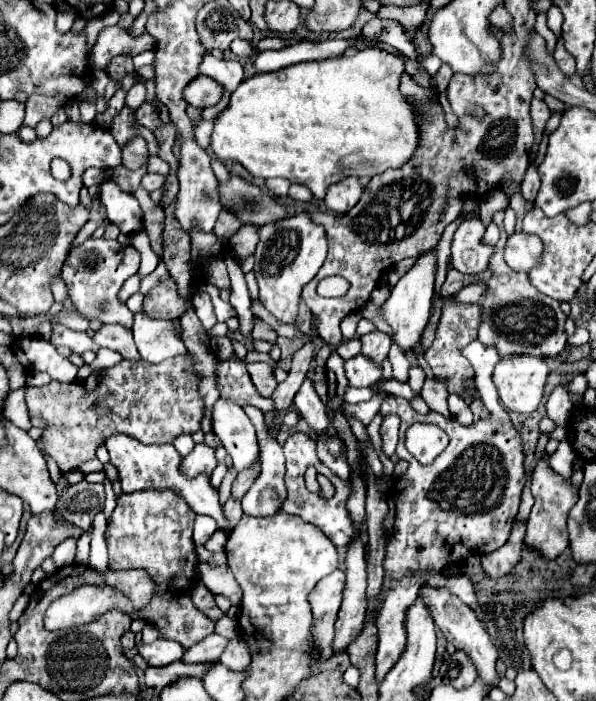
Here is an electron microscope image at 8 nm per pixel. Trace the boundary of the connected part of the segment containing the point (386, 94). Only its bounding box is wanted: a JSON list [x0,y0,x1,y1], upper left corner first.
[212,47,420,199]

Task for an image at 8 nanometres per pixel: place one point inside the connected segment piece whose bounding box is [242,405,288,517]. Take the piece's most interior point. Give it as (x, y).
(266, 496)

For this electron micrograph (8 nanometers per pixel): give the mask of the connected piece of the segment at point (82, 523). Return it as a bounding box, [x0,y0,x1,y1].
[54,479,104,531]

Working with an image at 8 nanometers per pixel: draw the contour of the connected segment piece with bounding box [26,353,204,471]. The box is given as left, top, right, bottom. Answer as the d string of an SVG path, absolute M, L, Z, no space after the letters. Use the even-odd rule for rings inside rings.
M176 355L162 363L148 363L148 361L128 361L122 359L114 367L106 369L100 385L94 393L86 393L82 383L58 383L52 381L44 387L26 387L26 405L30 411L32 427L44 429L44 447L48 455L58 463L60 471L76 469L80 463L96 457L96 447L108 439L108 435L124 433L130 435L146 445L150 443L172 443L182 433L196 433L200 429L200 421L204 417L204 403L198 393L200 375L194 369L192 355Z

